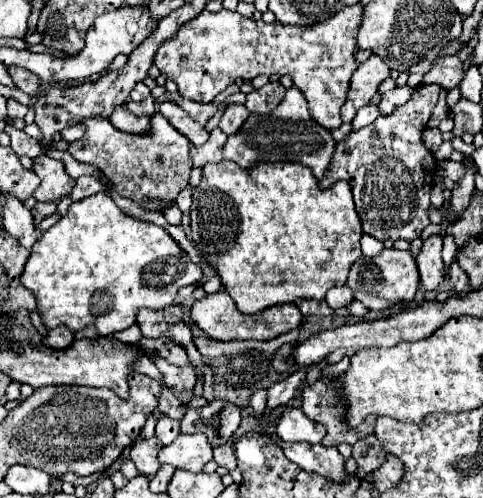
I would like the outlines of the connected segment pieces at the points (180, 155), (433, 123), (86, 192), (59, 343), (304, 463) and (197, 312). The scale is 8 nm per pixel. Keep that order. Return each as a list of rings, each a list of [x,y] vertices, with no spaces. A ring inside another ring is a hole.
[[[153,114],[153,132],[145,134],[145,136],[131,136],[125,134],[121,130],[117,130],[107,118],[101,116],[93,116],[89,120],[83,120],[81,124],[85,124],[85,134],[83,138],[75,140],[73,144],[69,144],[69,154],[79,160],[79,162],[89,162],[99,166],[99,170],[115,184],[115,190],[133,200],[133,202],[143,202],[143,200],[165,200],[171,202],[173,198],[177,198],[177,194],[189,184],[189,172],[191,172],[191,142],[179,134],[161,114]]]
[[[442,88],[439,100],[433,110],[431,118],[427,123],[427,127],[437,128],[440,122],[448,117],[447,114],[449,112],[449,108],[446,103],[446,95],[448,91],[448,89]]]
[[[81,176],[81,178],[77,178],[77,186],[71,192],[71,200],[83,200],[97,192],[105,192],[105,186],[93,176]]]
[[[57,326],[57,328],[49,330],[49,334],[47,334],[47,338],[43,342],[49,344],[51,348],[59,350],[59,348],[69,348],[69,344],[73,344],[73,340],[75,340],[75,334],[69,328]]]
[[[275,436],[275,442],[285,452],[285,456],[295,462],[305,472],[317,472],[325,478],[341,482],[349,474],[343,468],[343,456],[337,448],[327,448],[323,444],[287,444]]]
[[[215,292],[207,294],[205,298],[197,300],[191,308],[191,320],[213,340],[271,340],[279,334],[285,334],[293,328],[297,328],[303,320],[299,308],[295,304],[279,304],[273,308],[267,308],[257,314],[241,314],[235,308],[233,298],[227,292]]]

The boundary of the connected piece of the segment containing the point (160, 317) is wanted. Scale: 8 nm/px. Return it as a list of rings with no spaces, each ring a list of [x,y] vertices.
[[[143,308],[137,314],[137,324],[145,338],[169,338],[177,344],[183,344],[190,361],[196,367],[196,374],[204,375],[202,356],[193,344],[191,331],[177,314],[173,314],[171,310]]]

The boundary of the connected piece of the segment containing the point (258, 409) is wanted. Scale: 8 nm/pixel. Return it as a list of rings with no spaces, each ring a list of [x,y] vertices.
[[[257,390],[251,398],[251,408],[255,410],[255,414],[261,414],[267,406],[267,392],[265,390]]]

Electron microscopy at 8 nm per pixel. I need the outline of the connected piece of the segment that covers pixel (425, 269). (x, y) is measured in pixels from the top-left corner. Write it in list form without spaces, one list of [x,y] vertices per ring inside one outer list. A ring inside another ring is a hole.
[[[429,236],[423,242],[423,248],[419,252],[417,260],[417,268],[421,274],[421,286],[425,290],[437,290],[437,286],[445,280],[445,264],[441,260],[441,246],[443,246],[443,238],[437,236]]]

